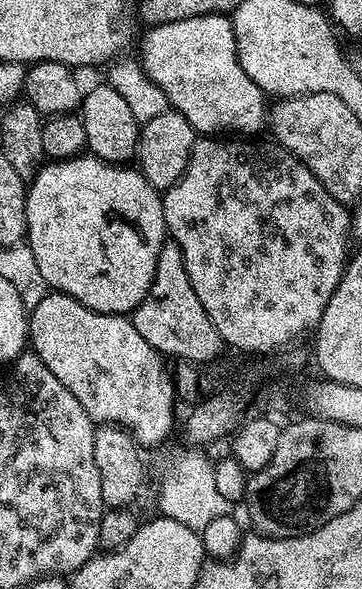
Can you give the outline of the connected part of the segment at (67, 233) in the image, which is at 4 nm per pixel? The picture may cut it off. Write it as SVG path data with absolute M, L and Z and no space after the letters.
M80 155L69 157L65 161L52 160L50 163L44 164L43 168L39 170L39 174L27 185L27 236L25 244L33 251L42 278L52 290L77 299L77 303L89 307L95 313L129 315L139 306L141 299L145 299L145 295L153 283L153 271L157 267L157 255L161 255L161 247L163 242L168 240L168 237L160 190L154 189L143 178L138 168L128 167L123 163L103 161L94 155Z

